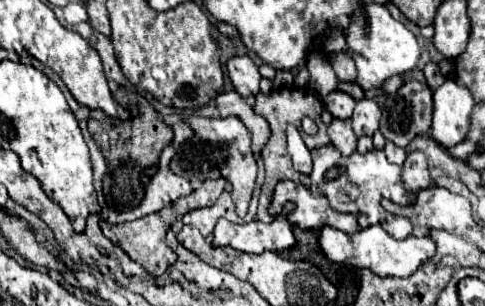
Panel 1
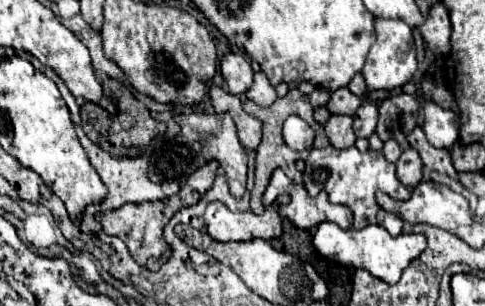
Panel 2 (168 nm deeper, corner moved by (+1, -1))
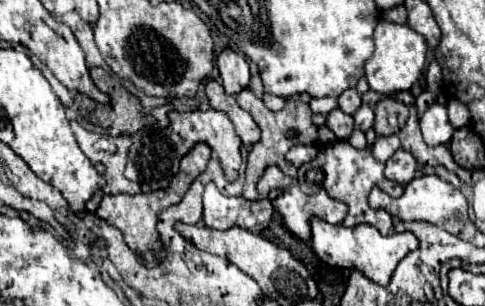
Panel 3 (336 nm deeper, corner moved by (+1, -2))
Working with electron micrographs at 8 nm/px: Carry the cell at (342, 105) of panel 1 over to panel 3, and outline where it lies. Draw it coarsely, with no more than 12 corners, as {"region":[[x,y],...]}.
{"region":[[346,89],[338,97],[338,107],[354,115],[360,107],[356,89]]}

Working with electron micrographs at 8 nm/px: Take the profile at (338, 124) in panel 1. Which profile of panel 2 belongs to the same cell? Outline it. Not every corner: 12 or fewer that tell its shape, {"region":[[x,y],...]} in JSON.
{"region":[[330,116],[324,124],[332,146],[354,146],[350,116]]}

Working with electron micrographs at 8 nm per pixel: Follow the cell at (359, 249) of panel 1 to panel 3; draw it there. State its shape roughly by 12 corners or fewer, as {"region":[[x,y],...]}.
{"region":[[310,219],[312,249],[332,267],[388,285],[416,235]]}

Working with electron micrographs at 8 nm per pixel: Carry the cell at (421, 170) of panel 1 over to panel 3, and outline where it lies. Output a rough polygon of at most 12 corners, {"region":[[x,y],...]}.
{"region":[[398,151],[386,161],[384,175],[406,185],[416,177],[416,159]]}

